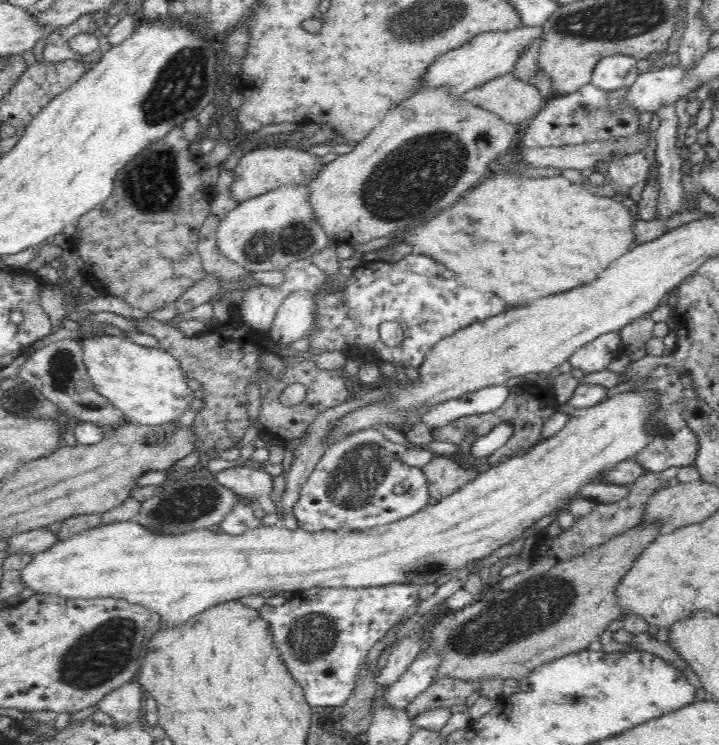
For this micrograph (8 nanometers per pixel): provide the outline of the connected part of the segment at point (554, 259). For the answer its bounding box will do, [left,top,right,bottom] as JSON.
[399,169,635,308]

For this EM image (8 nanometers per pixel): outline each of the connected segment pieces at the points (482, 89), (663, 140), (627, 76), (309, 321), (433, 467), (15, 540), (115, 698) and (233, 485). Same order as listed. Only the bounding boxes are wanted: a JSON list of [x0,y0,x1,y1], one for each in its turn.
[[460,74,541,126],[653,105,684,219],[591,55,639,91],[268,291,316,346],[422,455,481,501],[8,527,58,556],[96,679,146,725],[213,466,276,514]]

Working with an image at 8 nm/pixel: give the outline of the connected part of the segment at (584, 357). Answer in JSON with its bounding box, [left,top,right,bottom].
[569,331,624,373]

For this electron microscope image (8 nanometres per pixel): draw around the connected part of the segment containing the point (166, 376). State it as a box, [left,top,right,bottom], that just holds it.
[81,334,193,426]

